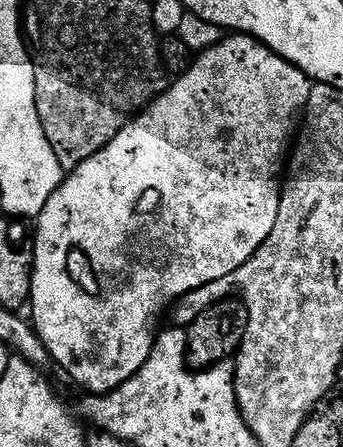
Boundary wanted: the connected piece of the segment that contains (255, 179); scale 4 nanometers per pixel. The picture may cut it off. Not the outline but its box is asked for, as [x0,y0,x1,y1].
[30,34,313,396]

